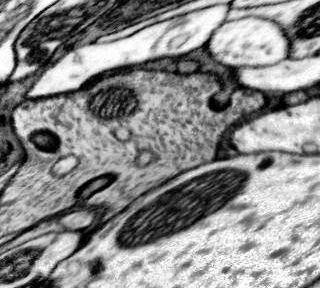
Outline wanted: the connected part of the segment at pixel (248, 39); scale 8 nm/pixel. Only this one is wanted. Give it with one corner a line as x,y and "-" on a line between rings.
244,17
234,21
224,21
216,33
212,33
210,41
206,41
206,51
226,67
260,67
272,65
288,57
288,37
282,29
268,19
258,17

